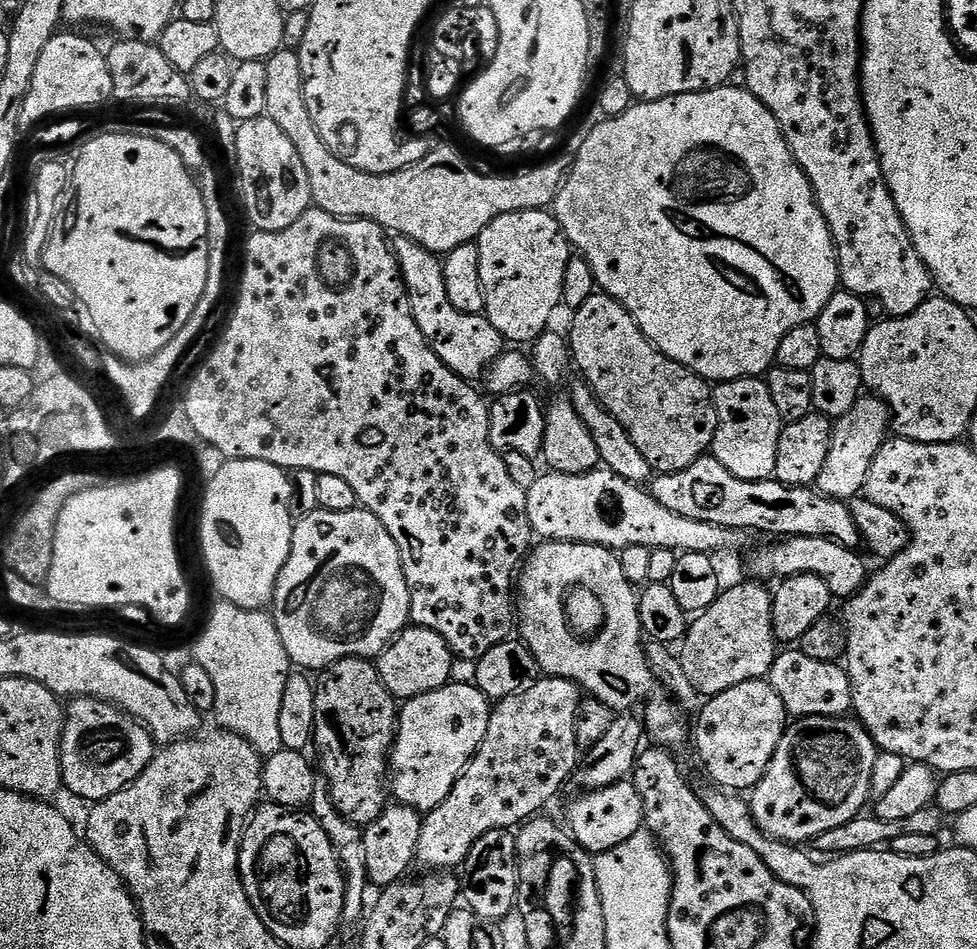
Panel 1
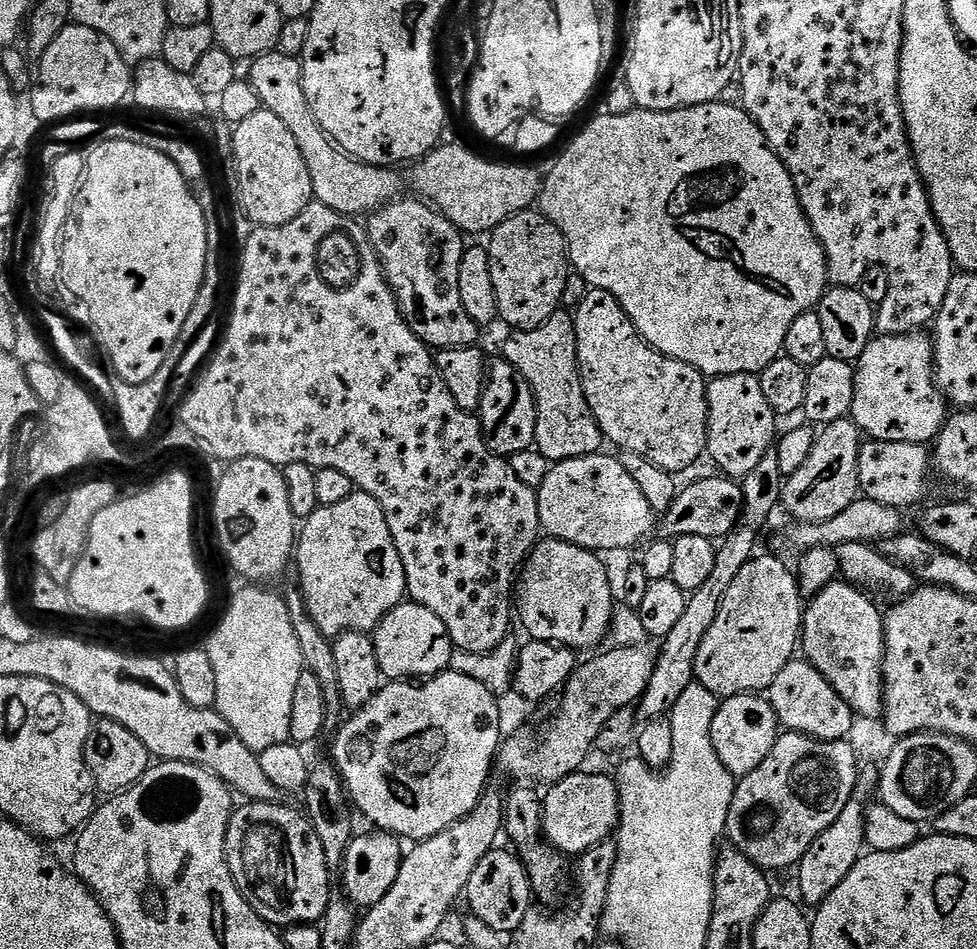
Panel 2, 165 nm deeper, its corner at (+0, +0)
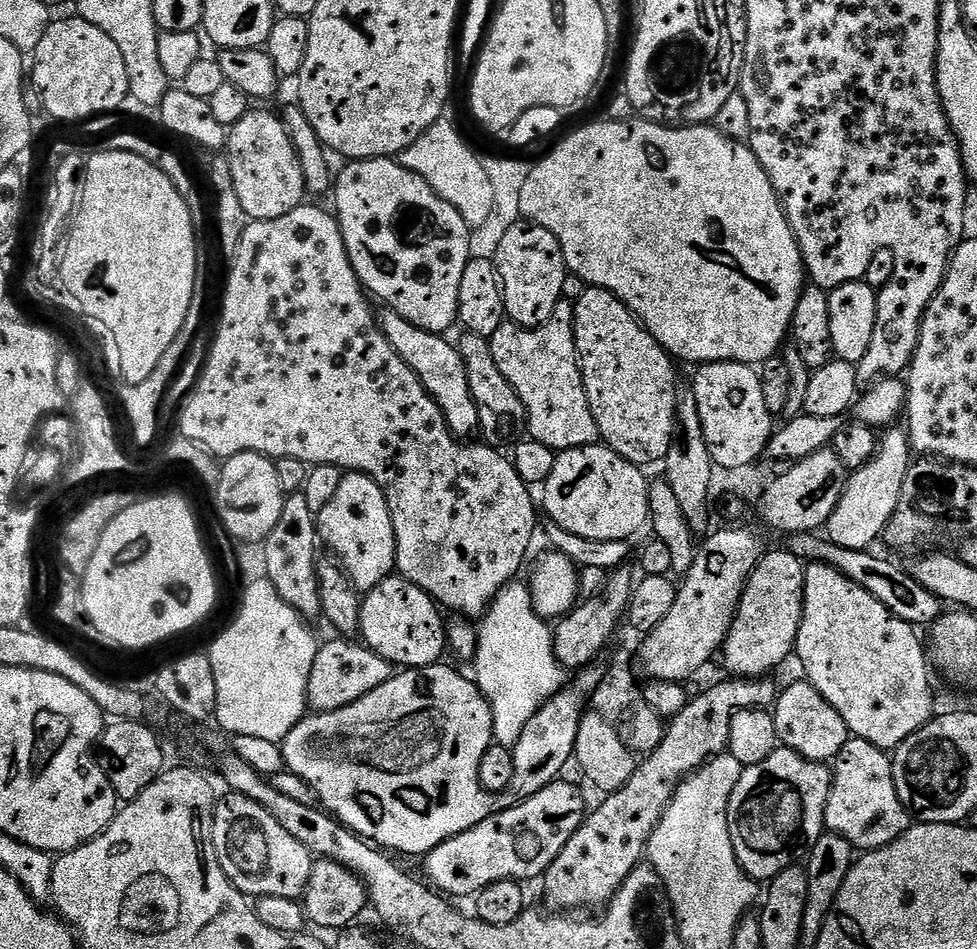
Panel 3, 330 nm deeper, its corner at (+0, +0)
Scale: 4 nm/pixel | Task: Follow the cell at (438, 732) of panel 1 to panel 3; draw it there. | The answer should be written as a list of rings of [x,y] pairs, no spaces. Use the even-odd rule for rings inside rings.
[[[593,662],[586,667],[579,669],[573,676],[574,680],[556,692],[542,707],[537,710],[530,718],[522,732],[517,747],[513,749],[512,757],[514,758],[514,775],[511,778],[511,784],[504,788],[503,792],[493,792],[487,788],[480,787],[480,779],[476,773],[476,768],[482,762],[482,755],[488,749],[490,743],[490,733],[493,730],[493,714],[489,708],[488,700],[481,694],[473,679],[468,679],[460,672],[455,672],[452,668],[447,668],[447,663],[432,664],[429,668],[409,668],[407,670],[397,671],[389,680],[382,682],[378,690],[370,690],[366,698],[354,702],[350,706],[342,706],[342,710],[330,710],[329,712],[317,712],[315,714],[305,715],[300,724],[290,732],[287,738],[282,742],[284,750],[284,762],[289,772],[295,772],[300,775],[306,783],[309,784],[316,792],[317,801],[335,819],[352,832],[356,832],[365,840],[379,846],[384,850],[391,850],[393,853],[405,852],[408,856],[417,856],[423,858],[432,852],[442,842],[478,826],[478,822],[486,822],[486,818],[493,817],[494,814],[501,813],[502,810],[513,809],[514,806],[520,805],[528,797],[540,793],[546,786],[555,783],[562,775],[562,770],[571,763],[576,751],[576,742],[578,726],[581,725],[581,719],[585,716],[587,708],[591,703],[592,695],[604,680],[607,667],[600,662]]]

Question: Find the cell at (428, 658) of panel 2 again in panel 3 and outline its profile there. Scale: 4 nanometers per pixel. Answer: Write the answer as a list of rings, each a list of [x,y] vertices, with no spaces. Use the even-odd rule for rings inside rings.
[[[399,574],[388,576],[363,597],[360,606],[360,631],[363,643],[374,654],[386,658],[400,670],[429,668],[445,659],[446,620],[440,617],[441,605],[426,590],[414,586]]]

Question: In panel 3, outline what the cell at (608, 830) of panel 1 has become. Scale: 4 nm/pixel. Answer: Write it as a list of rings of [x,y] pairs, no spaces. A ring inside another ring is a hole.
[[[556,780],[513,809],[502,810],[486,818],[486,822],[478,822],[478,826],[442,842],[429,852],[423,857],[422,864],[428,871],[431,887],[448,898],[472,898],[503,880],[527,882],[535,876],[536,879],[543,877],[554,858],[558,858],[562,846],[566,846],[582,826],[586,815],[583,794],[565,780]]]

